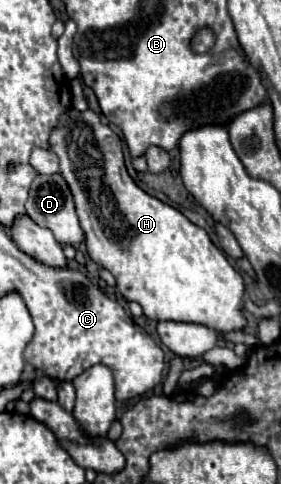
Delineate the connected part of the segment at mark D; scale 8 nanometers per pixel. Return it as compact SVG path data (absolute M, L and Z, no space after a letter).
M55 173L55 175L37 175L31 189L29 189L29 199L27 199L27 215L41 227L47 227L53 231L55 239L61 245L77 245L85 239L81 227L79 227L79 219L75 213L75 203L73 203L73 195L65 183L65 179Z

